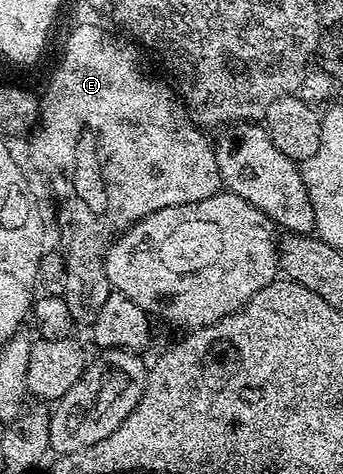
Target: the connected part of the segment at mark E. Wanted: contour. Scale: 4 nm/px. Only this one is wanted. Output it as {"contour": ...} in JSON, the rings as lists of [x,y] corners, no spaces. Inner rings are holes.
{"contour":[[[78,26],[74,31],[71,32],[70,39],[68,39],[66,42],[66,51],[63,52],[62,59],[59,60],[58,67],[55,68],[54,75],[52,75],[50,78],[50,87],[48,87],[46,90],[46,98],[44,94],[44,101],[40,106],[40,125],[33,131],[33,134],[35,133],[34,139],[32,139],[30,142],[30,162],[35,166],[36,169],[39,170],[40,173],[43,174],[44,177],[46,177],[46,182],[48,185],[50,185],[50,190],[52,193],[54,193],[55,200],[58,201],[58,226],[60,229],[62,229],[62,242],[64,245],[66,245],[66,282],[68,285],[70,285],[71,292],[74,293],[75,296],[78,297],[79,300],[82,301],[83,304],[91,310],[91,312],[97,312],[101,310],[102,306],[105,305],[108,299],[108,295],[111,293],[112,287],[110,283],[106,281],[106,259],[111,253],[116,239],[119,236],[125,235],[131,228],[137,226],[138,223],[141,222],[142,219],[147,218],[149,214],[155,214],[164,208],[172,208],[173,206],[183,206],[184,204],[199,202],[200,200],[208,200],[213,194],[219,193],[222,178],[222,173],[218,167],[218,161],[214,155],[215,147],[212,145],[211,139],[209,142],[209,140],[206,139],[204,135],[202,135],[205,133],[199,129],[194,119],[190,117],[181,97],[179,97],[179,95],[176,93],[175,87],[171,85],[169,81],[163,80],[163,82],[161,82],[161,80],[158,79],[156,75],[149,74],[149,72],[146,71],[146,62],[144,59],[142,59],[143,51],[139,49],[139,47],[135,45],[133,41],[127,40],[125,37],[122,38],[117,38],[116,35],[109,34],[108,31],[101,30],[101,28],[98,26]]]}

